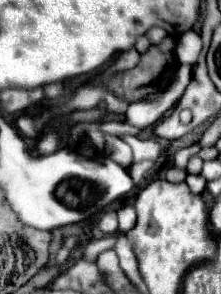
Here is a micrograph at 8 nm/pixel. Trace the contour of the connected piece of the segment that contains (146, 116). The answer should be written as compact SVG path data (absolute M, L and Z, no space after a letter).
M180 65L180 71L176 73L176 77L170 81L170 85L158 93L152 93L150 97L144 97L142 101L130 103L128 111L126 111L126 123L144 129L152 123L156 123L164 111L172 109L174 103L182 97L186 85L190 83L190 75L192 75L192 67L190 65Z

